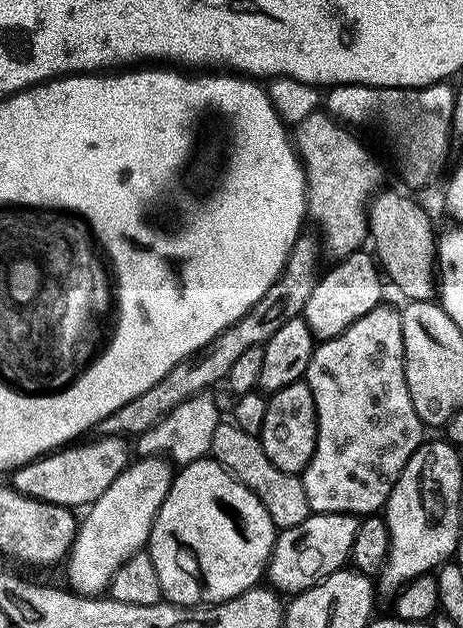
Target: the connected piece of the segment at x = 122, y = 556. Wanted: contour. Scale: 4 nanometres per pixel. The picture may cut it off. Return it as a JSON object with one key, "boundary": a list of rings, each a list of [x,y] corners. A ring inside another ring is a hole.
{"boundary":[[[142,457],[131,462],[126,472],[119,477],[85,512],[78,528],[78,539],[70,553],[70,583],[77,594],[83,597],[102,597],[109,592],[110,583],[133,555],[147,550],[150,534],[156,517],[164,505],[174,483],[176,471],[165,458]]]}

